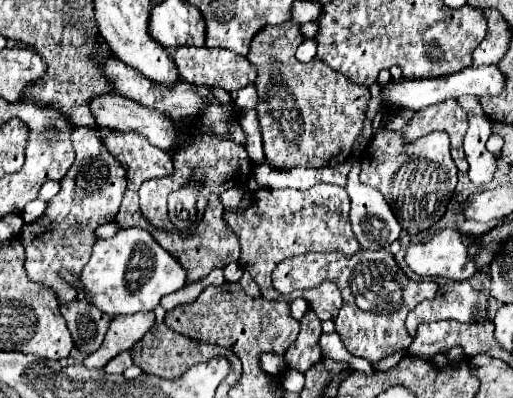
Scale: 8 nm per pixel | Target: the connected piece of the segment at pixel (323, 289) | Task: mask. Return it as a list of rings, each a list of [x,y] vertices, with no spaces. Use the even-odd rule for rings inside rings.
[[[323,283],[317,289],[307,289],[303,291],[303,299],[311,305],[315,315],[325,321],[325,319],[335,319],[339,309],[341,309],[341,293],[337,285],[333,283]]]

